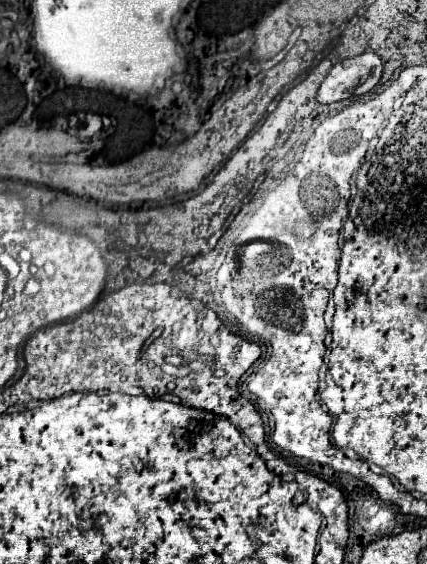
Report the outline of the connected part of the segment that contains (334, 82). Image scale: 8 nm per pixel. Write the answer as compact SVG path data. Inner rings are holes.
M363 53L337 63L319 87L319 103L335 103L371 91L383 71L383 61L377 53Z

